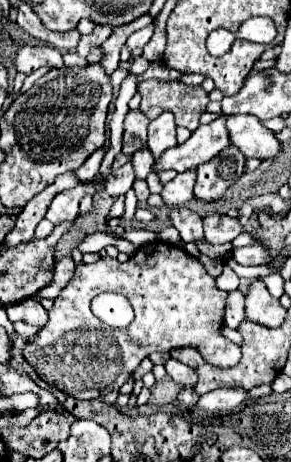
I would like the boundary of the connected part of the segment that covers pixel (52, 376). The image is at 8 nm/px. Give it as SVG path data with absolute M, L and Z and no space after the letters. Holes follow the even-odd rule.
M154 242L138 248L126 262L118 262L114 258L102 256L94 264L78 264L74 278L66 284L66 288L60 292L60 296L54 300L54 306L50 310L50 320L48 324L40 330L34 342L28 342L24 348L24 358L34 366L38 376L78 398L78 400L94 400L102 398L108 392L118 390L138 368L138 364L150 356L152 352L170 352L176 348L196 348L202 358L220 368L232 368L240 362L240 346L230 342L222 330L226 328L224 324L224 310L226 310L226 300L228 292L220 290L216 286L216 278L210 276L204 268L202 262L198 262L194 256L186 254L182 248L176 248L166 242ZM102 292L118 292L128 298L132 304L136 318L132 320L130 326L126 328L112 328L92 316L90 302L94 296Z

